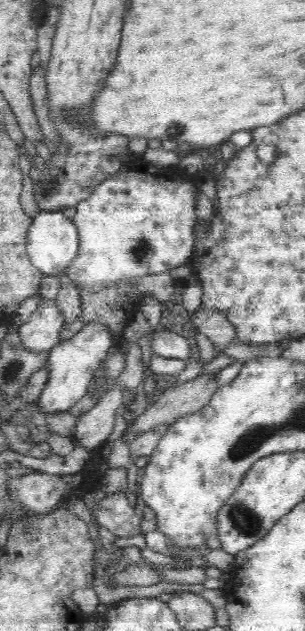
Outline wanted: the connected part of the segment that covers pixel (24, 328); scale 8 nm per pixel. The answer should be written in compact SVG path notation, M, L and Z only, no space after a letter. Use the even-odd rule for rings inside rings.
M40 297L37 310L33 311L25 324L17 328L21 346L33 352L50 352L61 342L60 330L65 323L55 301Z

